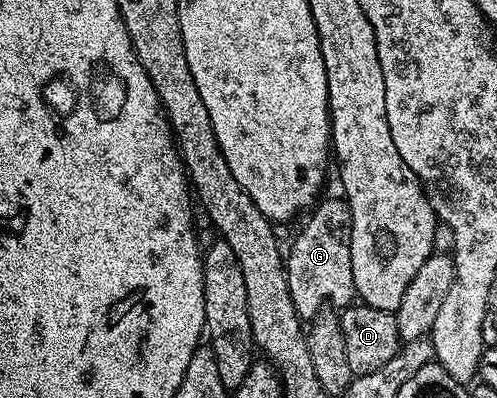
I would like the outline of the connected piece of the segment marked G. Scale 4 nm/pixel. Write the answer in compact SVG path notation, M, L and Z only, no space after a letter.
M323 198L309 212L310 220L294 239L284 259L288 293L299 319L313 321L320 312L331 307L341 309L355 302L352 281L352 217L345 198Z

